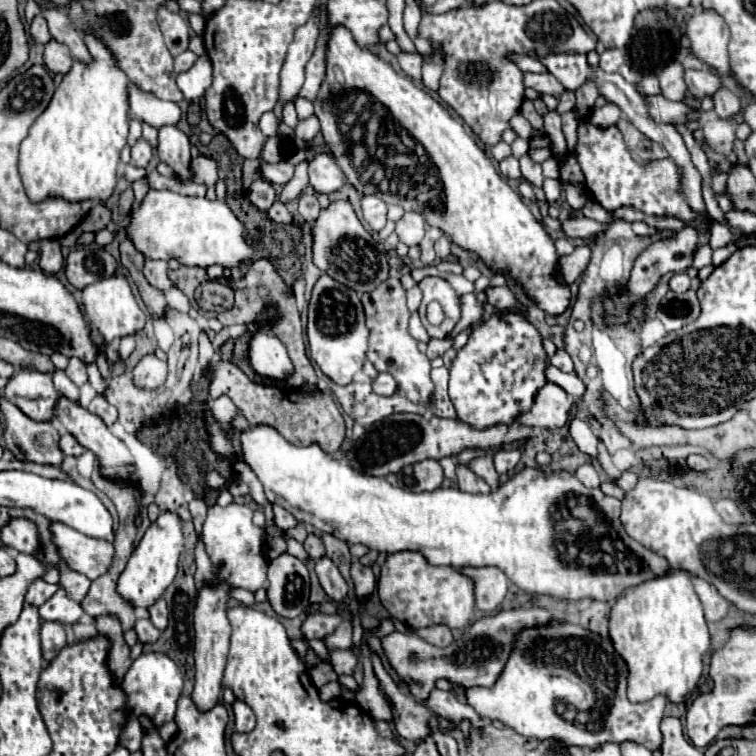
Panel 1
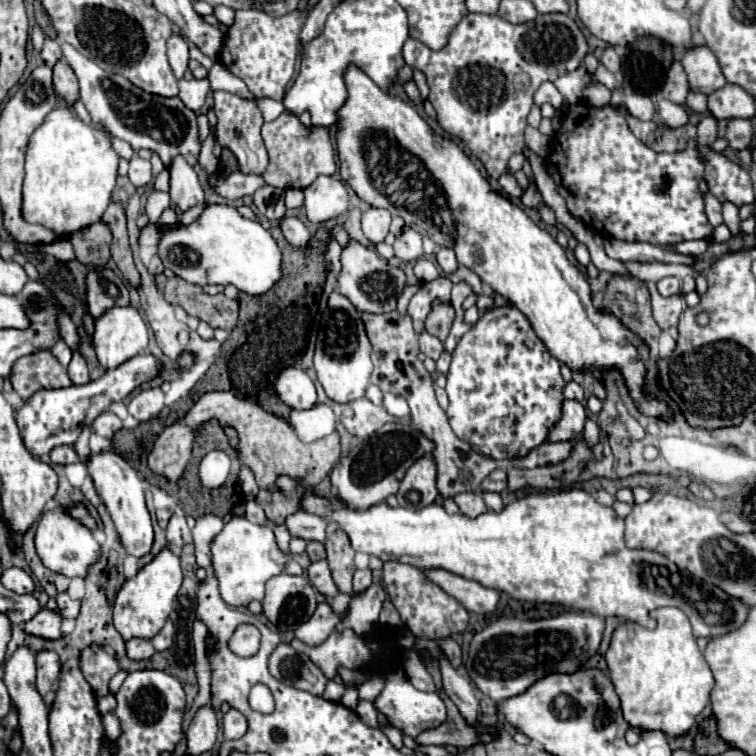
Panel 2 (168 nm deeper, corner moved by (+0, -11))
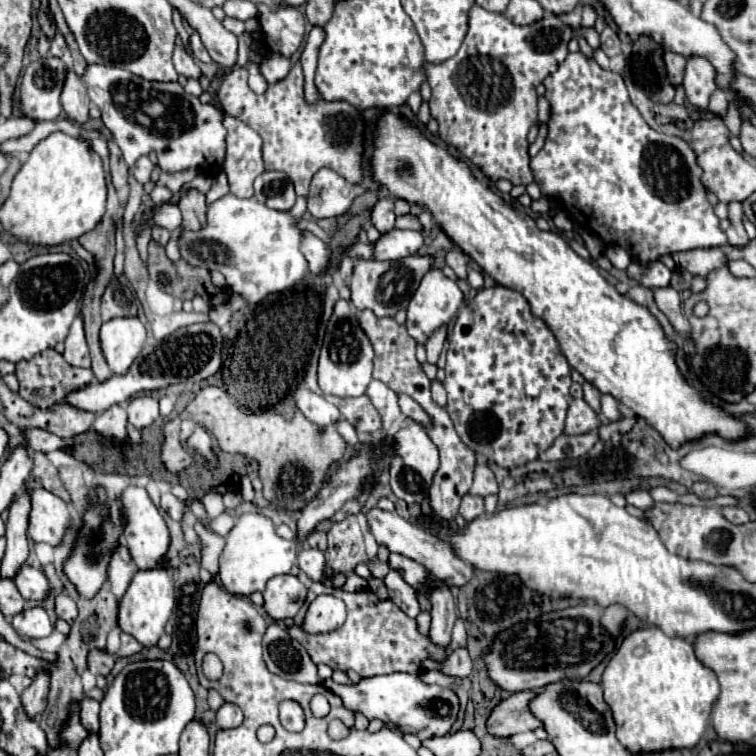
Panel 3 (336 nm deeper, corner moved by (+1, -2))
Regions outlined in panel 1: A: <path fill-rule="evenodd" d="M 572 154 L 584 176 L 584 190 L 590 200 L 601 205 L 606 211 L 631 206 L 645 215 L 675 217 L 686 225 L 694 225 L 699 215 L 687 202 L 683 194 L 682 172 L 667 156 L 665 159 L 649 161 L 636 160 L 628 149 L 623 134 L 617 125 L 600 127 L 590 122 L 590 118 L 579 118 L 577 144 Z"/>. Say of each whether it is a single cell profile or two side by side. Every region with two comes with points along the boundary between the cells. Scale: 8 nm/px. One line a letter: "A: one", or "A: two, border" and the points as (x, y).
A: one

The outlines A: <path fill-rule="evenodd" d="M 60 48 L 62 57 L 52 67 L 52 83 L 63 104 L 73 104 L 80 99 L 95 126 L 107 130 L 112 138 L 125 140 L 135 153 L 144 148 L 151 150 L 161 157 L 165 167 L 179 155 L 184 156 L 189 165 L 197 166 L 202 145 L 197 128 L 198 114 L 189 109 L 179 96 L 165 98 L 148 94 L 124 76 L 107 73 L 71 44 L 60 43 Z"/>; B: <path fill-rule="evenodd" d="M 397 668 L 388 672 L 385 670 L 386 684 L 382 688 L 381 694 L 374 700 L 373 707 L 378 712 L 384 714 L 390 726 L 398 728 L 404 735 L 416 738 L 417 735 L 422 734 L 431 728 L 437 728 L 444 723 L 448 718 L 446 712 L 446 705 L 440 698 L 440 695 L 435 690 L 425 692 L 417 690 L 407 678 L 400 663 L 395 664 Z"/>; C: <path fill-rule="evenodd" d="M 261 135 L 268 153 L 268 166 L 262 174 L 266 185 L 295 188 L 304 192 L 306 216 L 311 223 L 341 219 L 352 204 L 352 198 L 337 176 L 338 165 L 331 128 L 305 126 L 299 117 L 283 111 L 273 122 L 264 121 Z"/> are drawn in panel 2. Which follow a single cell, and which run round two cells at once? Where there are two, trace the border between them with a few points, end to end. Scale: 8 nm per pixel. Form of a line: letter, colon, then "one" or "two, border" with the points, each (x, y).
A: two, border (61, 57), (77, 78), (80, 98)
B: one
C: two, border (336, 175), (321, 174), (303, 190)

